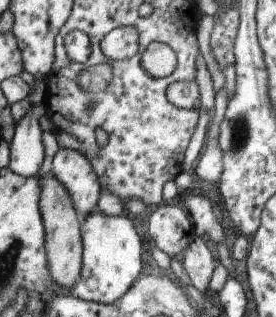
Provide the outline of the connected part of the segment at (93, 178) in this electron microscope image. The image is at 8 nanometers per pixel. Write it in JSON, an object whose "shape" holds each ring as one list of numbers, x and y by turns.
{"shape":[[59,148,52,169,53,174,69,189,83,220,99,211,101,177,95,171,95,165,83,155,83,152]]}

